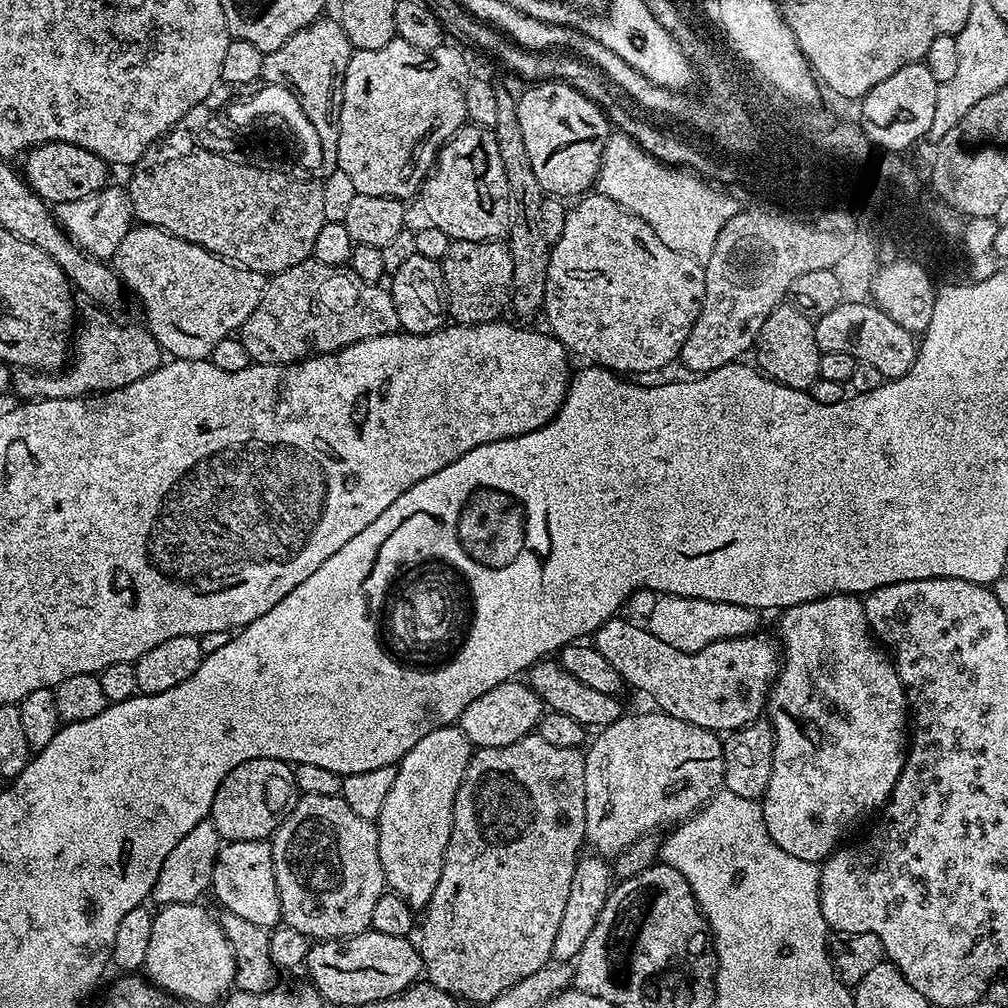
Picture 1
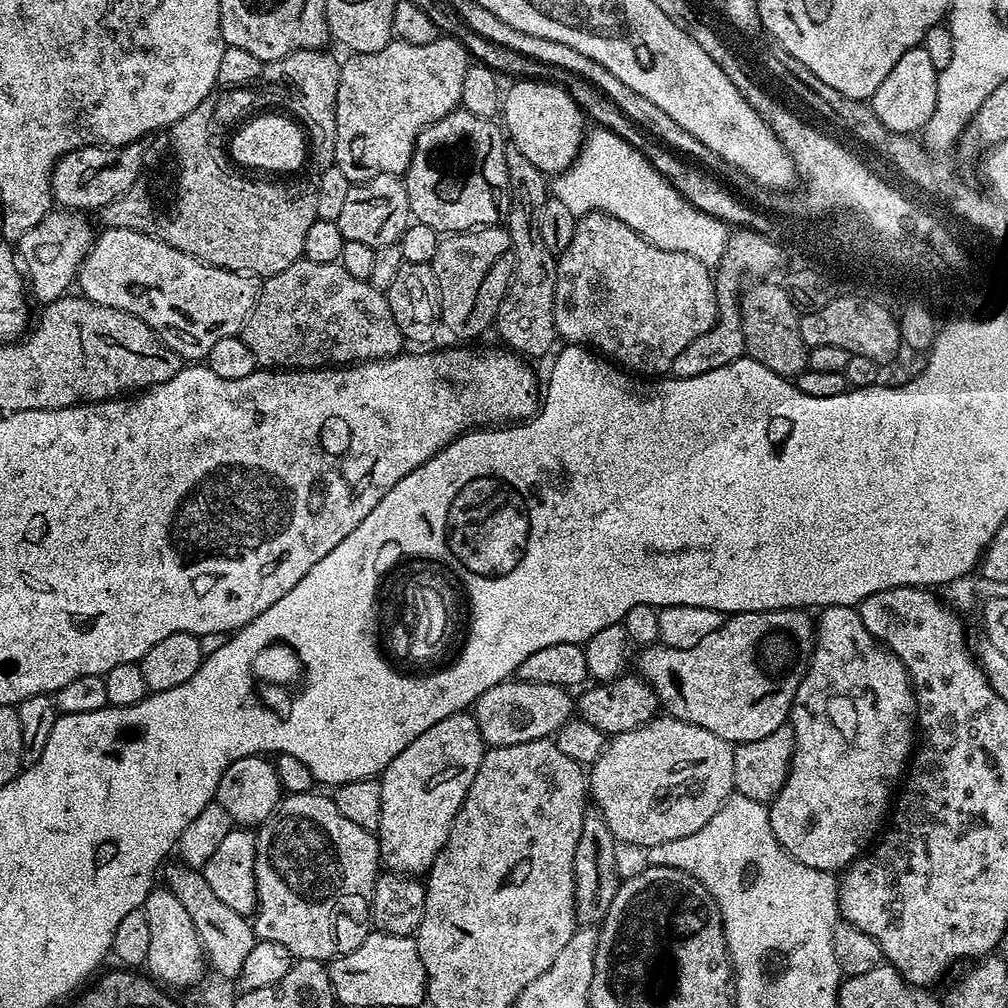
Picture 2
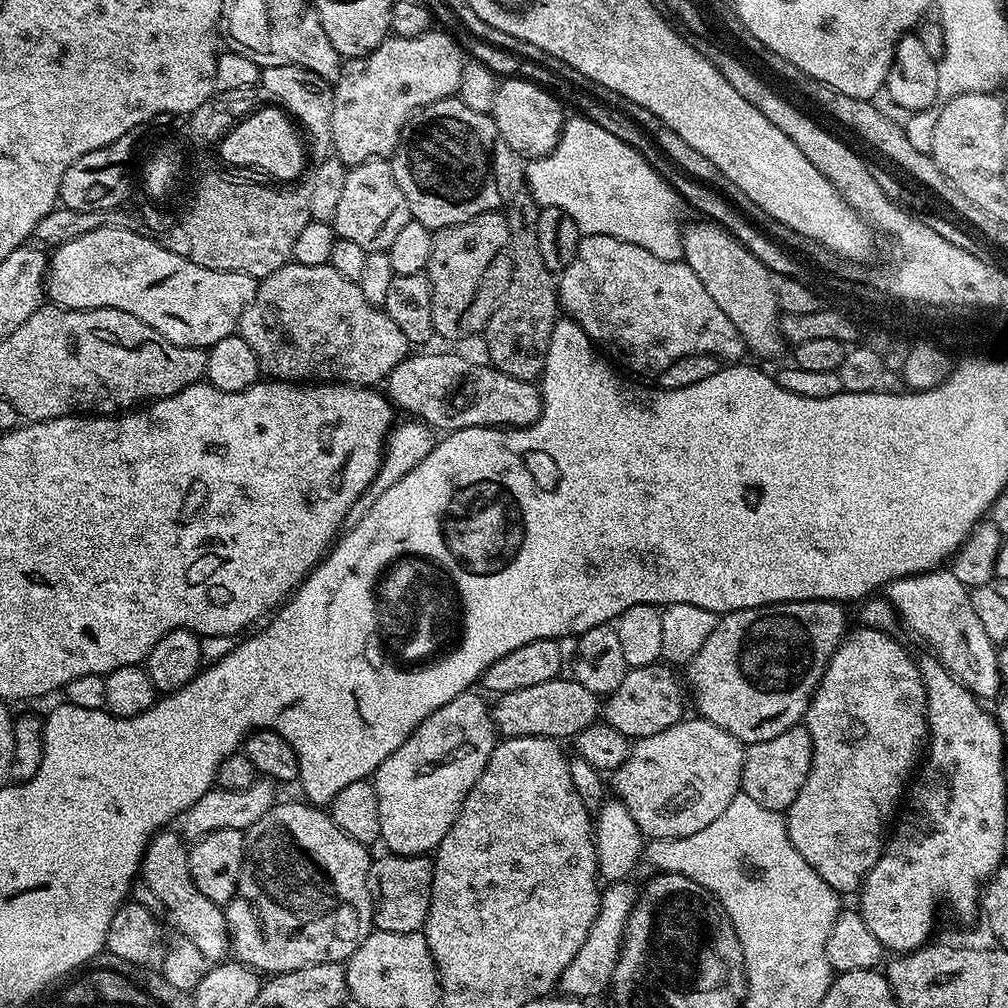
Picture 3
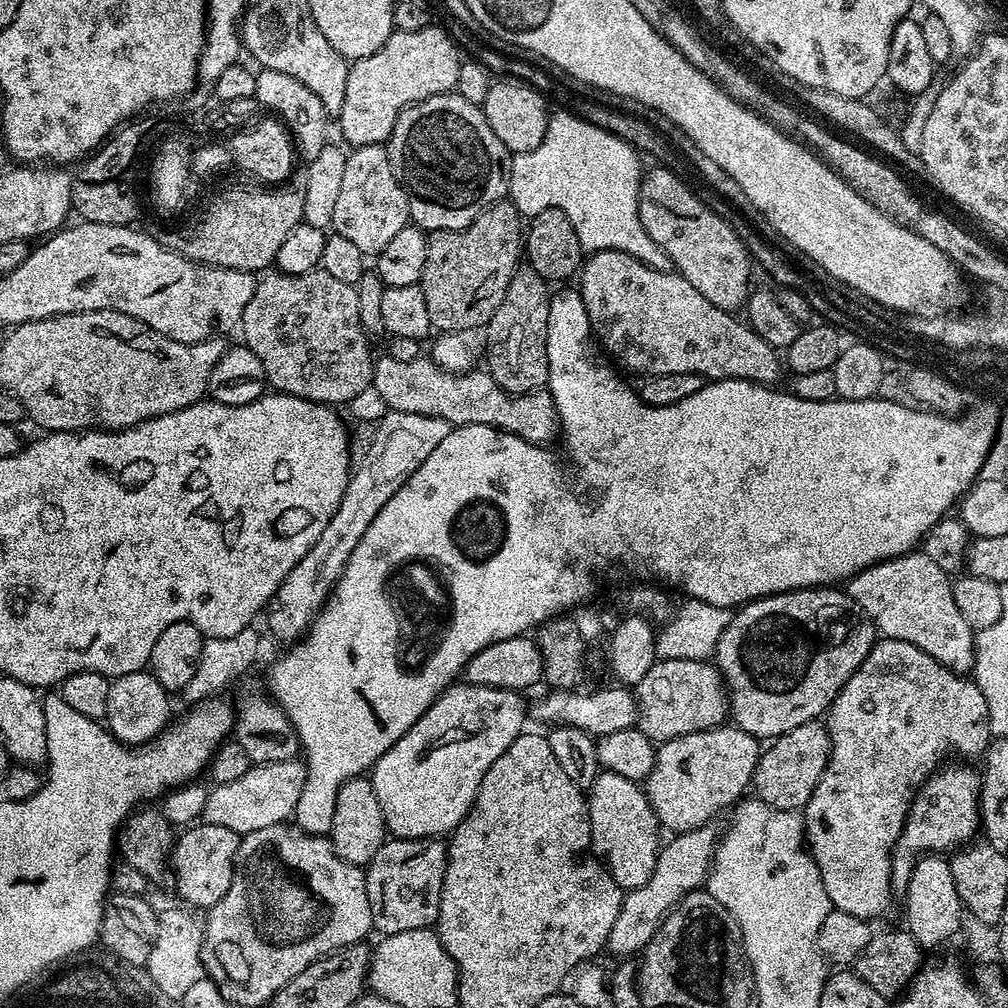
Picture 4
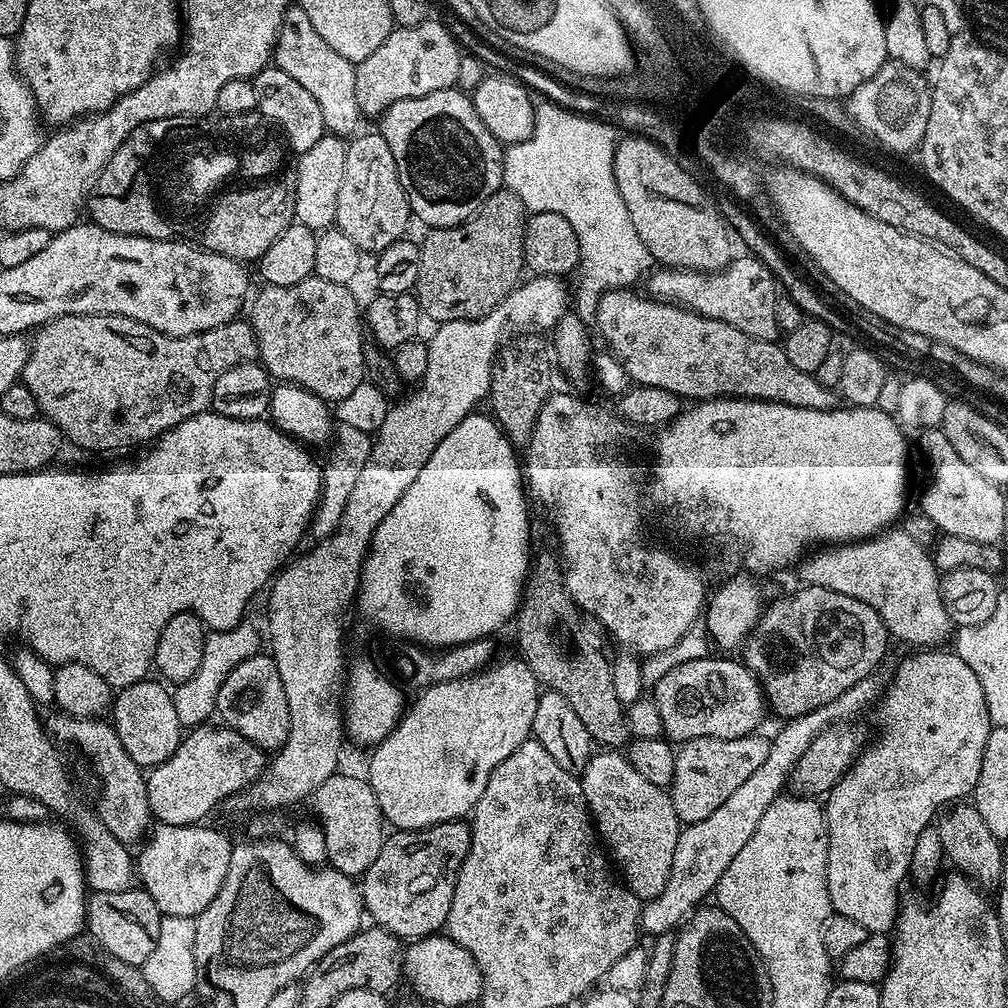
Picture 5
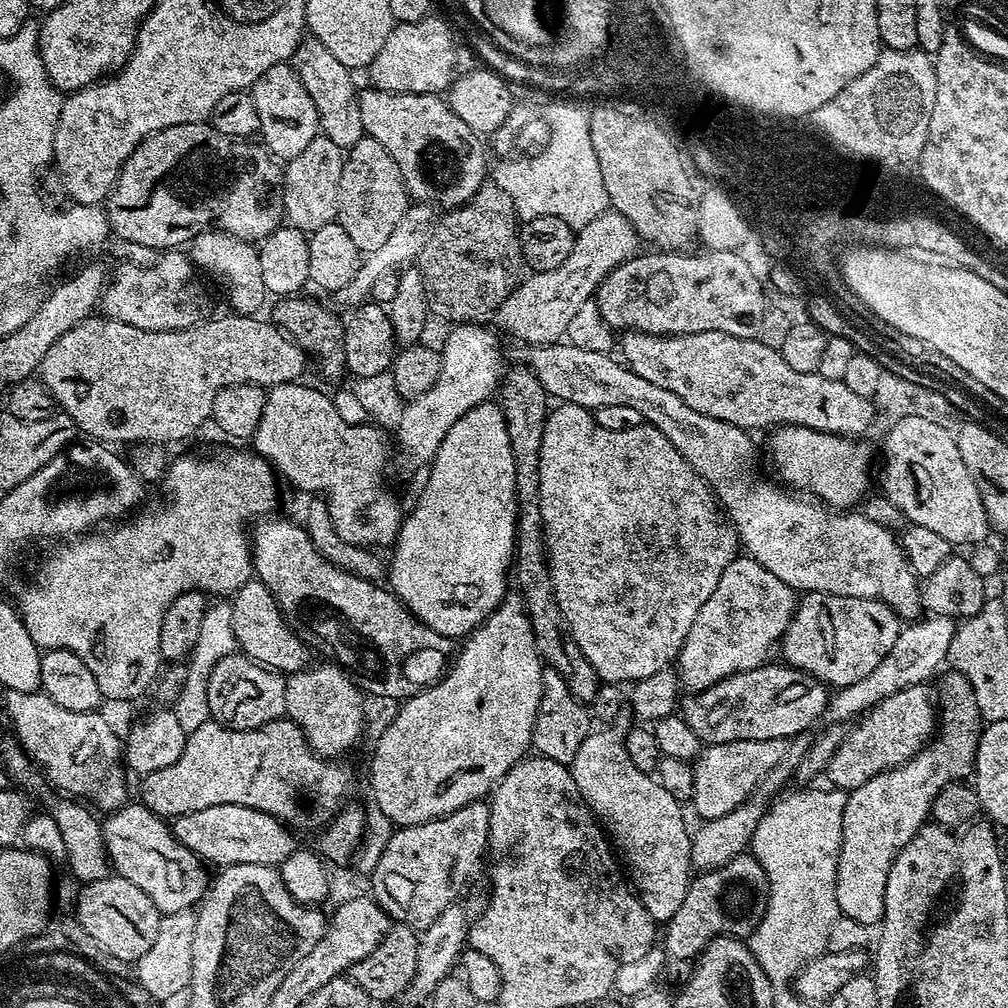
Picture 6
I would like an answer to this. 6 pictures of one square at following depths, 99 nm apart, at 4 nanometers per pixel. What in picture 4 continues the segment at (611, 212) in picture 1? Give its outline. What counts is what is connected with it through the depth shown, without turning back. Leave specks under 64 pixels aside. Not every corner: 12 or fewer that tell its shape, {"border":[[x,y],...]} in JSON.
{"border":[[591,253],[603,351],[640,378],[772,386],[777,349],[675,270]]}

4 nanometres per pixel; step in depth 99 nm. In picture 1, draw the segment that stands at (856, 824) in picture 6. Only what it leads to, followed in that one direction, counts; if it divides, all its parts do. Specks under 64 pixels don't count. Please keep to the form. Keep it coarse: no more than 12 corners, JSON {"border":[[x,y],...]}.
{"border":[[859,595],[783,609],[770,838],[823,862],[888,801],[908,699]]}

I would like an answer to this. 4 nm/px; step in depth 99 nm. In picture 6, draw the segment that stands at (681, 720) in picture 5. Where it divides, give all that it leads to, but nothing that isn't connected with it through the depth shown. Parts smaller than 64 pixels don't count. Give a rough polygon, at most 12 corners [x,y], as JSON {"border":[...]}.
{"border":[[783,662],[684,697],[705,745],[782,740],[823,717],[830,689]]}

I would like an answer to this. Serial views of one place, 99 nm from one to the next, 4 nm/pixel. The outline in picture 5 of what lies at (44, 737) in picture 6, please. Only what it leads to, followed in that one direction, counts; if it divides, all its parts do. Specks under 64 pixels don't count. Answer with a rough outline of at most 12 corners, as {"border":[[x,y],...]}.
{"border":[[47,717],[101,780],[95,813],[120,840],[153,819],[146,776],[104,718]]}

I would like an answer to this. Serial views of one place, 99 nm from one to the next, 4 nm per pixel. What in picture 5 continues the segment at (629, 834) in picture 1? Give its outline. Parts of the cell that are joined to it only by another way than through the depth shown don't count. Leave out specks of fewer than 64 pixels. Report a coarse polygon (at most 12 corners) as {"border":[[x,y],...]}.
{"border":[[769,737],[676,748],[670,795],[685,825],[766,761]]}

